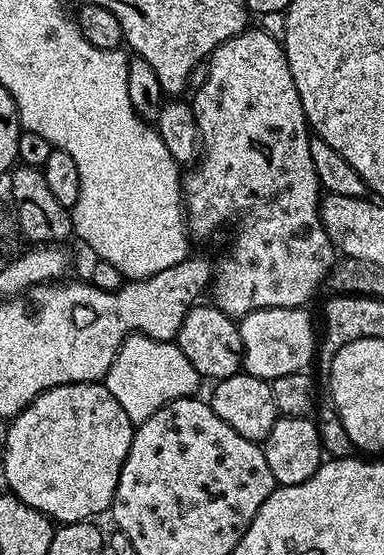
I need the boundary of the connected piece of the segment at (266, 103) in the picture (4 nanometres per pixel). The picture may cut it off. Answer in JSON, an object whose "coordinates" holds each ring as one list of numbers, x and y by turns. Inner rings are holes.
{"coordinates":[[246,30,230,40,225,40,208,57,211,74,207,74,207,82,203,82,203,90,199,90,192,97,193,113,197,119,197,129,201,135,200,147,203,151,195,166,190,167,183,176,183,211,187,227,194,237,209,236,216,228,237,220,237,233,233,236,233,245,229,248,229,257,222,262,221,268,216,269,211,281,212,303,219,311,234,318,246,316,249,312,264,308,299,308,308,305,308,300,317,292,320,284,326,283,327,277,333,270,335,263,335,249,327,238,327,230,321,221,321,197,323,189,319,178,315,174,315,166,311,162,309,137,311,129,305,119,305,111,299,98,299,90,295,90,295,78,291,78,291,66,285,57,285,50,280,39,277,40,269,32,252,32]]}

